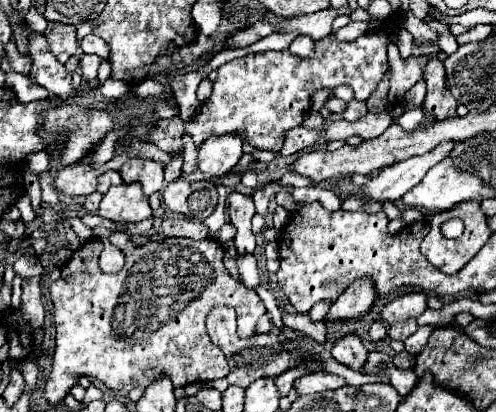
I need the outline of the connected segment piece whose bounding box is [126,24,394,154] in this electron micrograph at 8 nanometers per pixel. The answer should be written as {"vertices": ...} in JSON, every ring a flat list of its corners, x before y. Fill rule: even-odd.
{"vertices":[[392,24,392,26,386,26,386,30,382,30,378,36,376,36,376,34,364,34,364,36,360,36,360,38,358,38,358,40,354,40,354,42,338,42,338,40,330,34,328,38,324,38,324,40,316,42,316,52,314,52,310,58,298,58,298,56,292,56,288,50,284,50,284,52,260,52,260,54,246,54,246,56,242,56,242,58,230,60,230,62,222,64,222,66,216,70,216,72,218,72,218,76,216,76,216,80,214,80,214,90,212,90,212,96,210,96,210,98,208,98,208,100,200,106,200,112,198,112,194,119,189,122,182,122,180,118,160,118,158,120,154,120,154,122,148,122,148,124,138,124,138,126,134,126,134,128,132,128,132,132,126,136,126,140,128,140,128,138,132,138,132,136,138,136,138,138,142,138,142,140,154,142,160,150,164,150,164,152,172,154,172,152,180,152,180,150,184,150,184,146,182,146,182,134,190,134,194,140,194,144,196,144,196,148,198,148,198,146,200,146,200,144,202,144,210,136,232,134,232,132,238,132,238,134,246,132,246,134,248,134,248,138,246,138,246,140,250,142,250,146,260,148,260,150,272,150,272,152,278,152,278,150,280,150,280,136,284,136,284,132,286,132,288,128,296,128,296,126,300,126,300,124,302,124,302,118,304,118,304,114,306,114,306,112,308,112,308,108,310,108,310,94,312,94,314,90,320,90,320,88,336,88,336,86,344,84,344,86,348,86,348,88,352,88,352,90,354,90,354,98,356,98,356,100,366,100,366,98,368,98,368,96,376,90,378,82,382,80,382,76,384,76,384,72,386,72,386,68,388,68,386,44,388,44,388,40,390,40,392,28,394,28,394,24]]}

